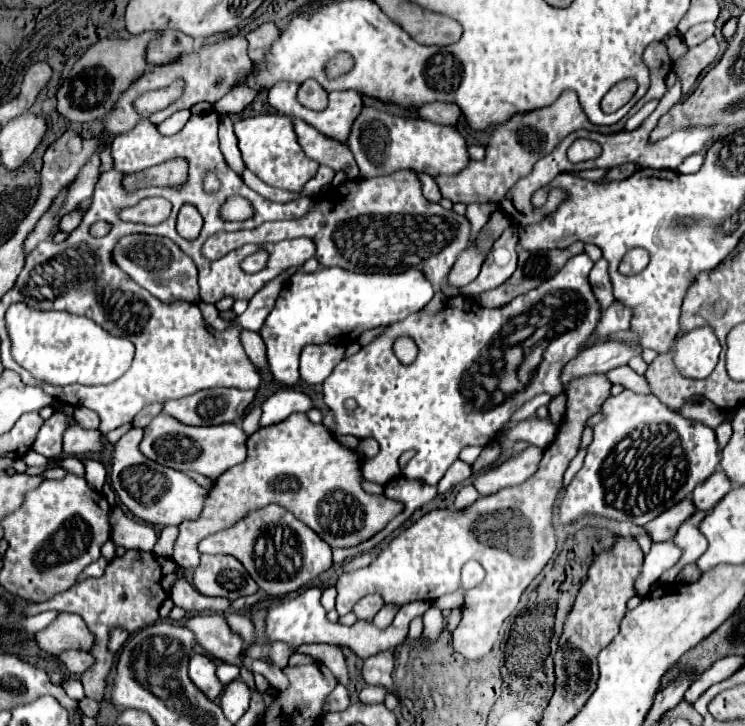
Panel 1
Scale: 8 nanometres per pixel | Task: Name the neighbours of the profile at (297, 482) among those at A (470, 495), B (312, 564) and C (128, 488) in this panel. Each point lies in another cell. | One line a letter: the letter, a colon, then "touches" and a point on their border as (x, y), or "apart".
A: apart
B: touches (265, 506)
C: touches (199, 513)

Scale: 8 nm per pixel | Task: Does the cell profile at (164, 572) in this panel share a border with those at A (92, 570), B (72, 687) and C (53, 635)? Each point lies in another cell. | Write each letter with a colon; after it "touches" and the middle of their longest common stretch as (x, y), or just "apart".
A: touches (98, 576)
B: touches (82, 685)
C: touches (85, 624)

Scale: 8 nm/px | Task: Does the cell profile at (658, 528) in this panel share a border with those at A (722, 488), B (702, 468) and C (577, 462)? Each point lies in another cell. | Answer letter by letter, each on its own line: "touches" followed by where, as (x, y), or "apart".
A: touches (692, 503)
B: touches (666, 510)
C: apart

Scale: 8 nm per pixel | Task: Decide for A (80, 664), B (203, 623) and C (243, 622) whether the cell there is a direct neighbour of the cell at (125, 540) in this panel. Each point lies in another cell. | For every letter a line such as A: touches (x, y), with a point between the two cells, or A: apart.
A: apart
B: apart
C: apart

